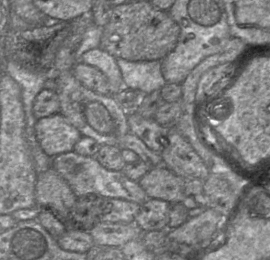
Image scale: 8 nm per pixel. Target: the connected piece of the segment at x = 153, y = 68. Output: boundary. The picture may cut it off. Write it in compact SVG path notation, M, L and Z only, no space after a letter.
M116 58L116 63L121 71L126 87L150 94L155 90L161 90L167 82L161 71L162 60L152 61L127 61Z

